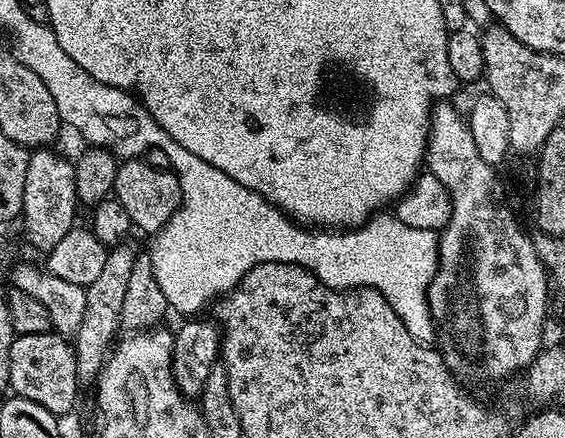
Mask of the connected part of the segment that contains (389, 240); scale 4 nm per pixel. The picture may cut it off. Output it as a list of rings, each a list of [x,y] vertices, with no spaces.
[[[50,46],[51,48],[35,48],[31,52],[30,63],[33,65],[33,71],[47,84],[49,88],[49,94],[52,95],[52,101],[57,108],[57,114],[60,121],[64,125],[67,124],[71,128],[76,128],[81,135],[87,139],[88,145],[96,148],[106,148],[110,150],[116,157],[123,160],[134,160],[142,157],[150,148],[160,148],[161,151],[167,155],[167,160],[170,167],[173,169],[175,177],[179,179],[179,194],[181,197],[181,203],[176,208],[173,215],[167,219],[167,224],[159,232],[154,233],[153,240],[155,240],[155,256],[153,255],[153,267],[155,270],[155,277],[157,278],[157,284],[161,286],[161,294],[165,294],[168,305],[172,309],[175,308],[179,312],[184,312],[184,317],[192,317],[202,304],[210,305],[216,298],[228,293],[231,289],[239,285],[239,280],[245,275],[249,274],[249,270],[253,270],[253,266],[258,264],[264,264],[265,262],[281,262],[282,264],[296,264],[301,266],[305,270],[309,270],[315,275],[317,279],[321,281],[325,286],[330,288],[337,288],[340,290],[350,290],[353,288],[372,288],[377,290],[380,294],[386,298],[389,302],[389,306],[395,311],[401,318],[401,322],[405,322],[405,326],[409,330],[409,334],[420,344],[430,345],[431,339],[434,341],[437,336],[437,329],[435,326],[435,319],[431,316],[431,311],[427,305],[427,288],[431,284],[431,280],[435,277],[435,271],[439,265],[439,237],[432,230],[417,230],[417,226],[405,226],[405,222],[401,222],[393,214],[376,214],[371,217],[365,224],[360,224],[350,230],[312,230],[310,227],[304,226],[291,219],[286,214],[277,214],[277,209],[274,204],[271,204],[264,196],[259,192],[249,190],[245,186],[241,186],[239,182],[233,182],[233,178],[229,178],[227,174],[221,170],[217,170],[217,166],[209,166],[209,162],[205,162],[201,158],[197,158],[195,154],[190,153],[189,150],[185,150],[185,146],[181,146],[179,142],[173,142],[173,138],[169,138],[169,134],[154,118],[152,118],[147,109],[135,99],[134,95],[130,92],[123,92],[119,88],[113,86],[105,86],[101,82],[92,80],[89,74],[85,74],[85,70],[81,70],[72,62],[68,60],[65,50],[61,50],[57,46]]]

